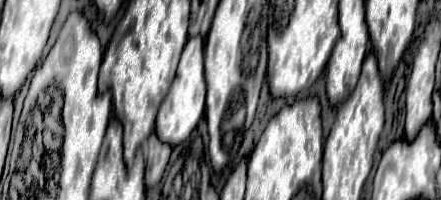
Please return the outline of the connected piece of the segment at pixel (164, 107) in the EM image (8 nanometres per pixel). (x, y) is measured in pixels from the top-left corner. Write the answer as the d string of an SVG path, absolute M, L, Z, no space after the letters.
M190 37L184 45L180 55L180 63L176 69L176 77L158 109L156 117L156 135L160 141L168 145L184 143L190 133L196 129L198 121L204 115L204 97L206 97L206 83L204 83L204 41L202 37Z

